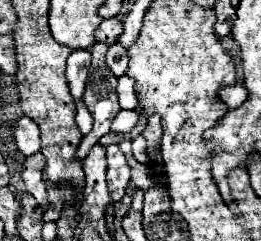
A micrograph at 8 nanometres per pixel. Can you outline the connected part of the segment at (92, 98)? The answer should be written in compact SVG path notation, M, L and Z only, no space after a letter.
M96 43L92 47L92 63L88 69L88 81L82 101L94 117L94 127L78 145L78 161L82 161L88 151L98 143L98 139L110 131L110 123L120 111L116 97L116 77L106 65L108 47L110 45L102 43Z

